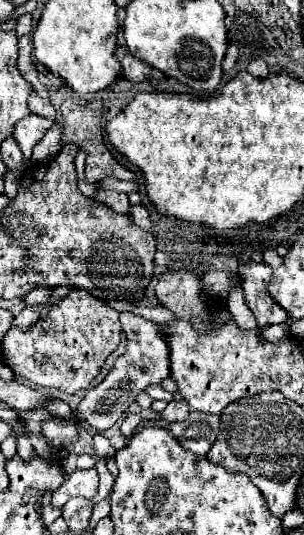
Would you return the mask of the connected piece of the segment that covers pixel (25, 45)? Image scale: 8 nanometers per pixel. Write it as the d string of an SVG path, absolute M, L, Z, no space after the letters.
M23 36L19 38L19 60L17 60L17 68L21 72L21 76L35 88L39 90L39 80L37 80L37 68L33 64L33 58L31 58L31 38L29 36Z

